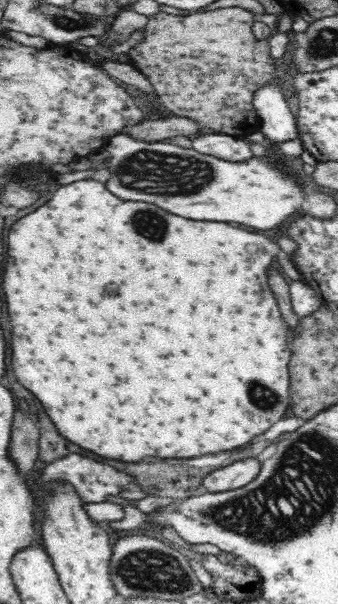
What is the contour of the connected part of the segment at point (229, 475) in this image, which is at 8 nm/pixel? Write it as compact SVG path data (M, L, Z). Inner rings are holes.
M245 459L245 461L235 461L229 467L221 467L219 471L213 471L205 479L205 491L207 493L221 493L221 491L233 491L241 489L243 485L251 483L257 479L261 471L261 461L259 459Z

